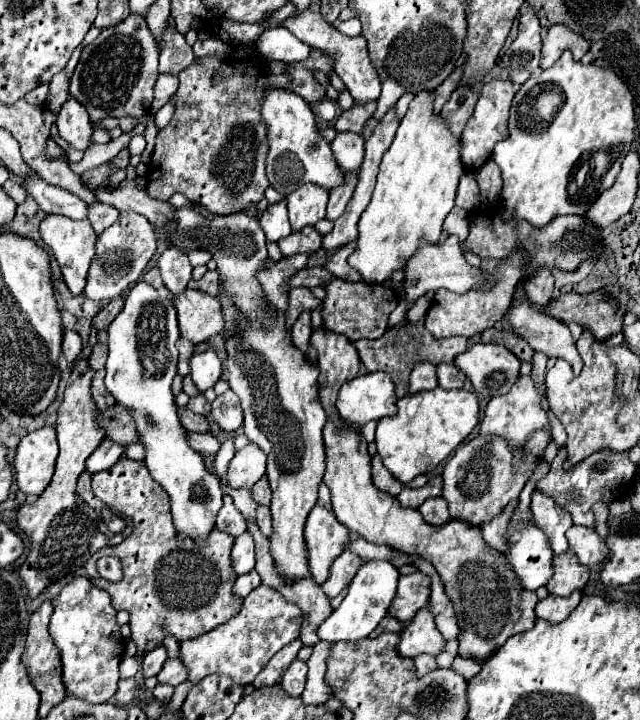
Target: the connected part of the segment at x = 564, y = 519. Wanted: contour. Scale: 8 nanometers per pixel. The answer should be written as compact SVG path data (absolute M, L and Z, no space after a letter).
M541 491L533 493L531 511L533 511L533 521L547 533L555 555L565 553L567 551L565 531L573 525L571 515L567 511L563 511L552 497L547 497Z

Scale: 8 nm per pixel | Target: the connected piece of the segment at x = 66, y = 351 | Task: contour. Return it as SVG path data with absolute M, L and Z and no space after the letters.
M67 329L65 331L65 337L63 337L63 355L65 355L67 363L73 365L79 359L81 351L83 351L83 341L81 341L79 333Z

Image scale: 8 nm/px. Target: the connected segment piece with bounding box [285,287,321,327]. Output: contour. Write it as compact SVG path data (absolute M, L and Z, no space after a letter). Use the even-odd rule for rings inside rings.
M295 287L289 291L289 309L285 311L285 319L287 319L287 327L291 327L297 317L301 315L301 311L313 311L319 307L319 299L315 299L315 295L311 293L311 289L307 287Z

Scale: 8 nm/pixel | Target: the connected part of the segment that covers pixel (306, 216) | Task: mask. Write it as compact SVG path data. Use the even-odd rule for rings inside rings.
M303 185L291 195L287 195L287 211L293 231L301 231L307 225L315 225L325 217L329 191L317 185Z

